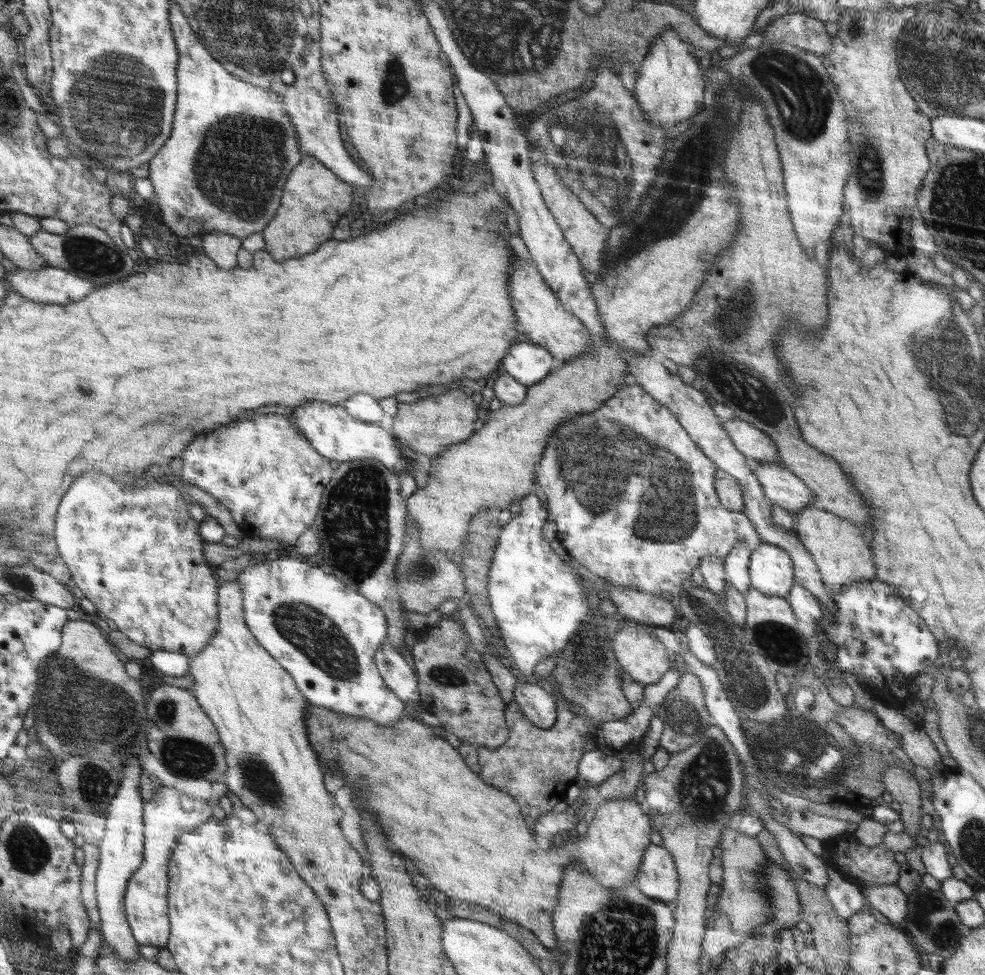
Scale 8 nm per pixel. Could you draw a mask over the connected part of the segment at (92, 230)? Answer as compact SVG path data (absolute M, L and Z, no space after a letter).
M90 223L70 228L64 234L51 234L41 230L30 237L29 242L48 265L66 269L66 272L74 273L74 276L92 280L98 287L122 282L134 275L134 272L138 272L138 270L134 270L134 264L138 264L140 261L133 260L127 252L122 252L120 246L104 229Z

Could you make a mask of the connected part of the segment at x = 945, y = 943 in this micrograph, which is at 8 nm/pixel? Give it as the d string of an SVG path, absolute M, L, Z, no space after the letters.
M923 884L907 897L907 914L898 927L922 953L950 958L967 933L960 917L949 909L948 900L942 896L941 891L930 890Z

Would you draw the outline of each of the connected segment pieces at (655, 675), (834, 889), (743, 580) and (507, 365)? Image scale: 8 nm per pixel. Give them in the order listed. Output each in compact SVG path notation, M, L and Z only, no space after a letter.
M636 626L615 634L614 653L622 671L642 686L658 683L670 668L666 648L648 630L636 630Z
M830 869L828 873L828 882L825 886L826 894L839 917L847 922L854 913L862 910L865 898L854 882L848 882L843 875L838 874L835 870Z
M740 541L730 549L728 555L723 559L725 579L733 584L740 594L745 595L746 591L752 587L749 577L749 560L751 550L745 542Z
M518 342L505 356L503 372L513 376L520 384L532 386L540 383L554 368L563 363L553 357L549 349L530 342Z

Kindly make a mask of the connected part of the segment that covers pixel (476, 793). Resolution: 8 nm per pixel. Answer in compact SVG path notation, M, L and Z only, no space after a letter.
M310 704L307 706L307 708L308 718L306 718L306 729L309 731L309 740L311 742L314 740L314 752L318 752L318 760L322 760L322 766L328 766L328 768L338 768L338 770L342 770L342 774L344 774L344 778L346 778L346 786L350 786L350 788L352 788L352 790L356 790L356 792L360 790L360 794L366 794L366 796L362 796L362 798L364 798L364 802L366 802L366 806L368 806L368 812L370 812L370 814L374 814L374 816L378 818L378 824L382 826L382 830L384 830L384 834L390 838L390 842L394 842L393 846L402 852L404 856L408 856L408 858L412 858L412 860L416 862L416 868L422 872L422 876L426 876L426 878L428 878L428 880L430 880L430 882L432 882L432 884L438 888L438 890L446 892L446 894L448 894L448 896L452 896L452 898L460 898L460 900L464 900L464 902L476 902L476 904L480 904L480 906L484 906L484 908L488 908L488 910L492 908L492 912L500 914L502 918L514 918L514 922L518 922L518 924L522 924L524 928L529 929L548 949L552 949L557 946L556 930L552 930L552 914L554 914L554 906L556 906L556 902L558 902L558 900L556 900L556 898L558 898L558 886L560 886L558 882L564 878L564 866L566 866L566 864L576 864L584 867L593 876L593 878L598 878L598 880L600 880L600 882L606 888L620 888L624 885L628 885L630 882L634 882L637 872L640 871L641 860L644 858L645 854L644 850L646 850L646 847L648 847L648 844L650 844L650 836L652 836L653 826L650 826L651 820L648 820L648 816L646 816L646 814L640 810L640 804L635 800L634 797L618 798L618 800L608 800L602 804L596 805L593 808L593 819L588 822L589 827L587 835L577 839L576 843L574 843L573 838L572 842L564 841L560 847L553 849L551 847L551 849L546 852L546 850L540 850L540 848L538 848L538 844L536 844L536 840L534 840L534 836L532 836L532 832L530 832L529 825L525 823L524 814L521 812L521 807L516 801L514 801L514 798L510 796L510 794L504 793L502 790L496 789L494 786L486 784L486 782L481 779L478 773L474 772L473 769L471 769L469 765L465 763L464 757L460 752L457 751L456 748L452 747L452 745L450 745L450 743L448 743L445 738L436 736L434 731L432 731L432 729L428 725L425 725L422 721L415 720L413 716L407 714L404 718L402 718L402 720L398 720L398 724L392 724L392 726L380 726L378 722L374 722L374 720L366 720L366 718L354 718L354 716L346 716L346 714L340 713L338 713L338 716L336 716L334 711L331 711L330 709L321 709L318 705Z

